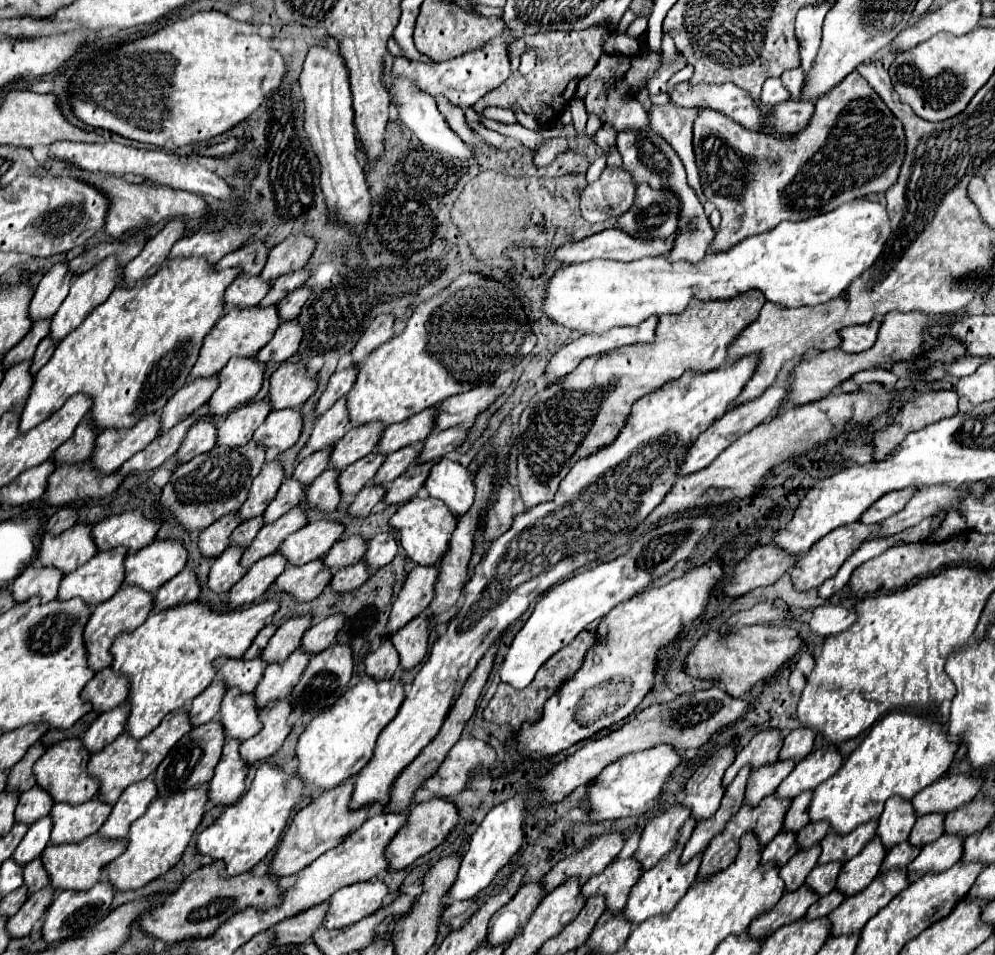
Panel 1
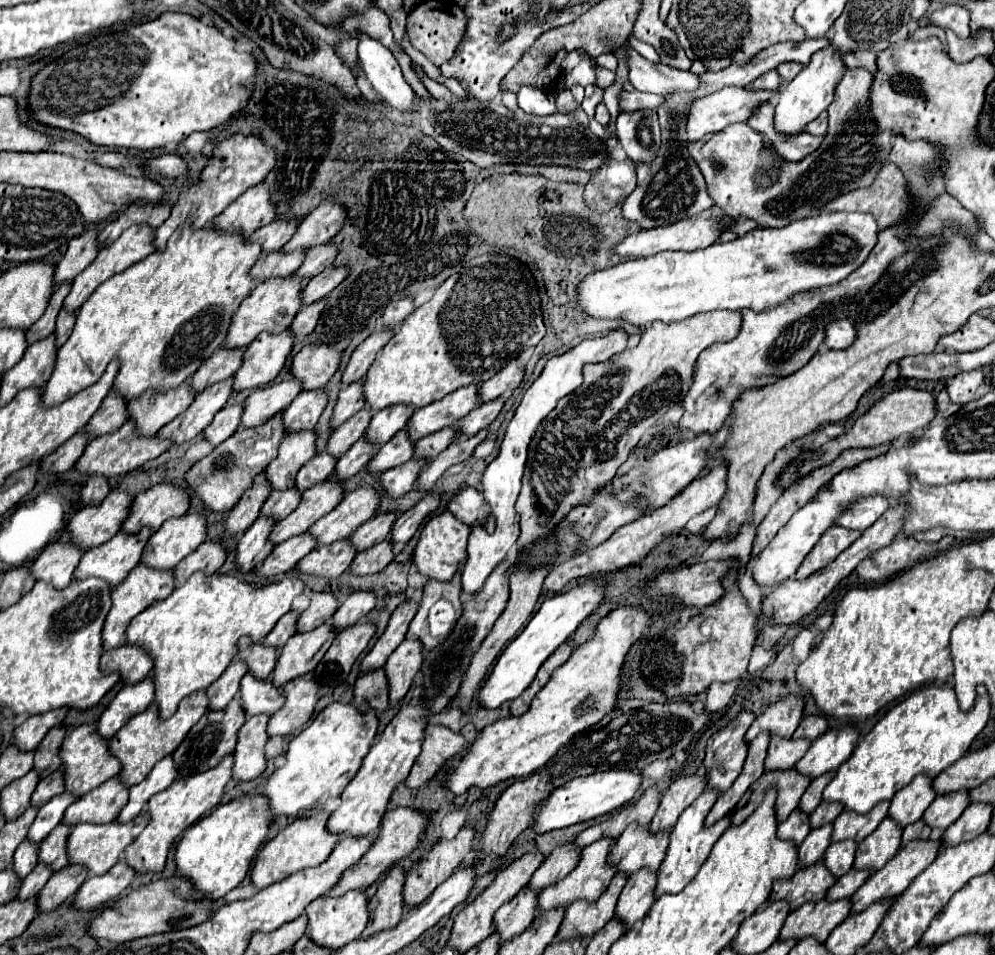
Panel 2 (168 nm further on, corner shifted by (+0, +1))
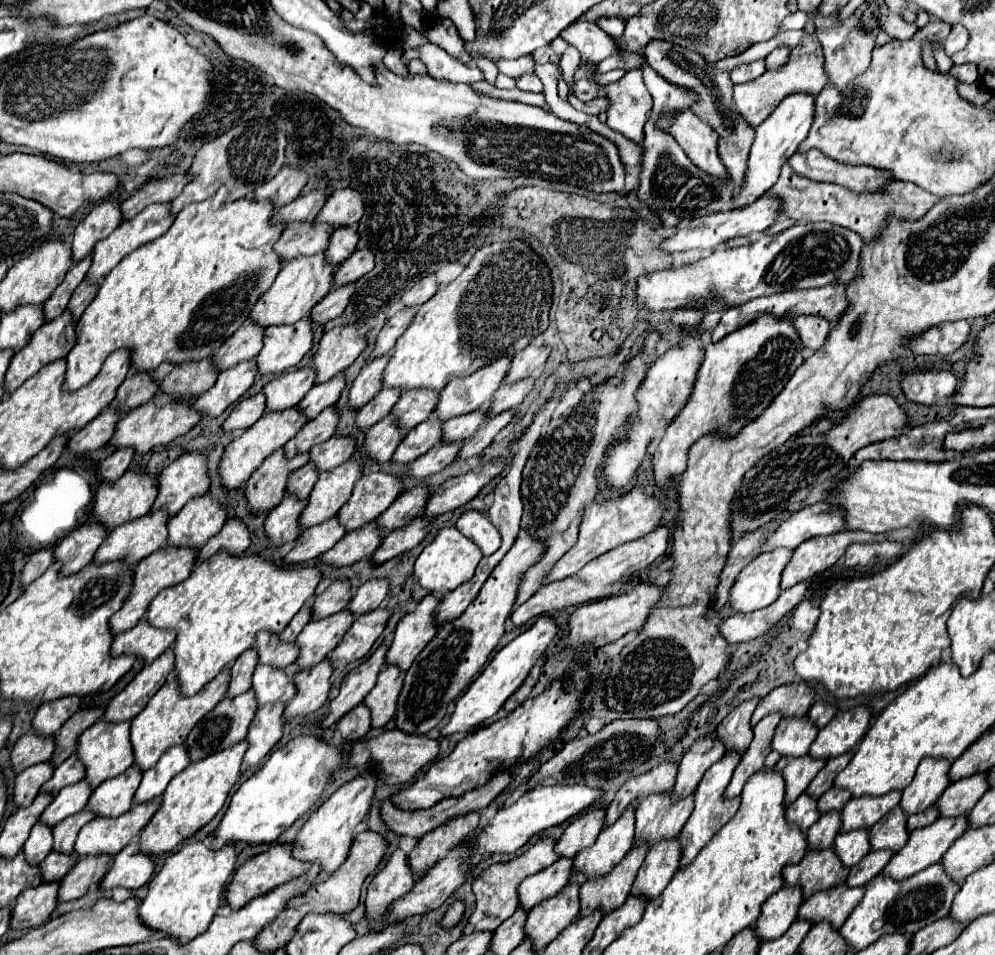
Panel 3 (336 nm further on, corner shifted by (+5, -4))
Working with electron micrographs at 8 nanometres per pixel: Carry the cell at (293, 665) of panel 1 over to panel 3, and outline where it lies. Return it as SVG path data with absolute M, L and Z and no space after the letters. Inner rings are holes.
M347 609L319 621L309 621L295 639L295 645L299 647L295 665L299 669L305 669L321 663L337 647L353 621L355 617Z

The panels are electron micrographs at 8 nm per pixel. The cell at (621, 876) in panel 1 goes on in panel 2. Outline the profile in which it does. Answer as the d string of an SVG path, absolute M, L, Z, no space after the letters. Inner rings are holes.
M628 826L612 846L610 864L626 874L632 874L644 866L658 870L668 842L670 830L654 834L650 826Z

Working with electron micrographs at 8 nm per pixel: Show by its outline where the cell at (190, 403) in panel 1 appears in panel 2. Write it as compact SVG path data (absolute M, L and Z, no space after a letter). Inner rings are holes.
M218 348L190 378L190 384L200 394L204 388L234 376L234 370L242 364L242 350L224 350Z

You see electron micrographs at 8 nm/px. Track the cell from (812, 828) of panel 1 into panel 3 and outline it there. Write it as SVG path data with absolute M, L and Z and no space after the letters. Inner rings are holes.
M831 787L831 791L827 791L825 795L819 797L817 809L821 815L825 815L829 811L841 811L849 799L851 799L849 791L837 791L835 787Z

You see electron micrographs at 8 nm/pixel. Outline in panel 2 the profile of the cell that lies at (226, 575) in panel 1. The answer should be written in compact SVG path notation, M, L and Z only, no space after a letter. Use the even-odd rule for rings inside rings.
M262 516L246 530L246 534L240 538L238 552L236 552L238 570L248 572L270 556L270 552L276 546L274 542L270 542L270 530L274 528L274 524L276 518Z

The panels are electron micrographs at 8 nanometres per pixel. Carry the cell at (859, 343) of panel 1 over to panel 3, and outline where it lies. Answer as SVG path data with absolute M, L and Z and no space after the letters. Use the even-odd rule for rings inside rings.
M799 315L793 323L795 323L805 347L817 351L825 345L829 331L831 331L831 325L827 319L821 319L817 315Z

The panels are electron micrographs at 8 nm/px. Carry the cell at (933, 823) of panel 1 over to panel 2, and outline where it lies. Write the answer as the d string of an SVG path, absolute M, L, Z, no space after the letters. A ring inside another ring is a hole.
M958 790L956 794L942 794L928 806L928 810L924 812L924 820L934 830L946 830L968 806L968 790Z

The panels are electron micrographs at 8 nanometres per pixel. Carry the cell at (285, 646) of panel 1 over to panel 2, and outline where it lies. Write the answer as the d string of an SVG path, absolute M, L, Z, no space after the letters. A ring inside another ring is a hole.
M330 592L314 594L310 608L300 614L298 632L308 632L308 630L314 630L316 626L320 626L324 622L330 622L334 612L338 610L338 606L340 606L340 602L334 594L330 594Z

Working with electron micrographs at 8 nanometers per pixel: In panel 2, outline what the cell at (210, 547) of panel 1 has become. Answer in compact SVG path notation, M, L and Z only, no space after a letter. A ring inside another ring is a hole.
M262 472L254 478L254 484L242 494L240 502L230 510L226 518L226 532L228 534L246 532L260 516L260 510L268 496L270 496L270 482L266 482L266 476Z

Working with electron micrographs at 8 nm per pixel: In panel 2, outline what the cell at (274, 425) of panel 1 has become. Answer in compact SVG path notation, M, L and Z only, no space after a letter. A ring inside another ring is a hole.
M302 390L296 400L282 412L282 420L288 432L312 430L328 404L326 390Z

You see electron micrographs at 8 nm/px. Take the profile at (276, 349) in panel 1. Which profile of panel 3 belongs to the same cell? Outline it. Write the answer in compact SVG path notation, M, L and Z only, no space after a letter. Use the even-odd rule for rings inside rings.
M353 283L351 285L345 285L345 287L339 287L339 289L331 289L331 293L327 293L313 309L311 309L311 315L309 319L313 321L313 325L321 325L321 323L327 323L331 319L335 319L337 315L341 315L341 311L347 307L349 303L349 297L353 295Z

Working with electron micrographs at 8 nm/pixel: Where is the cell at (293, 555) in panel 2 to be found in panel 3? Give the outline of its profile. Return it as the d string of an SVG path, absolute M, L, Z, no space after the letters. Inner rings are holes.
M333 517L321 525L309 527L297 537L293 549L283 557L283 563L295 565L295 563L315 559L321 553L329 551L343 535L345 535L345 529L341 529L341 525L337 523L337 517Z

